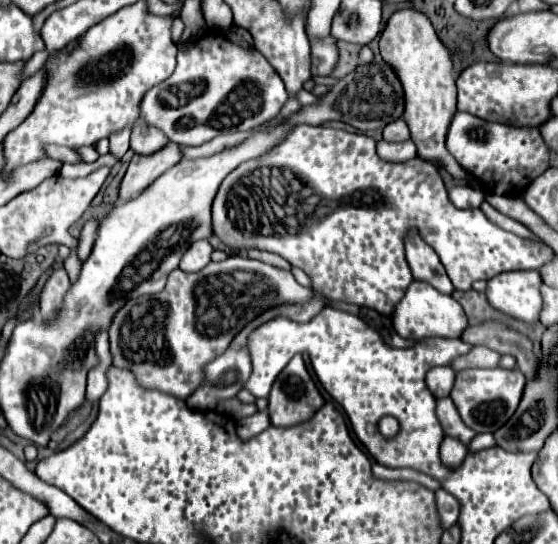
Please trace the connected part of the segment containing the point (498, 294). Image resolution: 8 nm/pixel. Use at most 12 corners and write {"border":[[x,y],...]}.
{"border":[[539,271],[487,281],[493,309],[533,325],[541,313]]}

